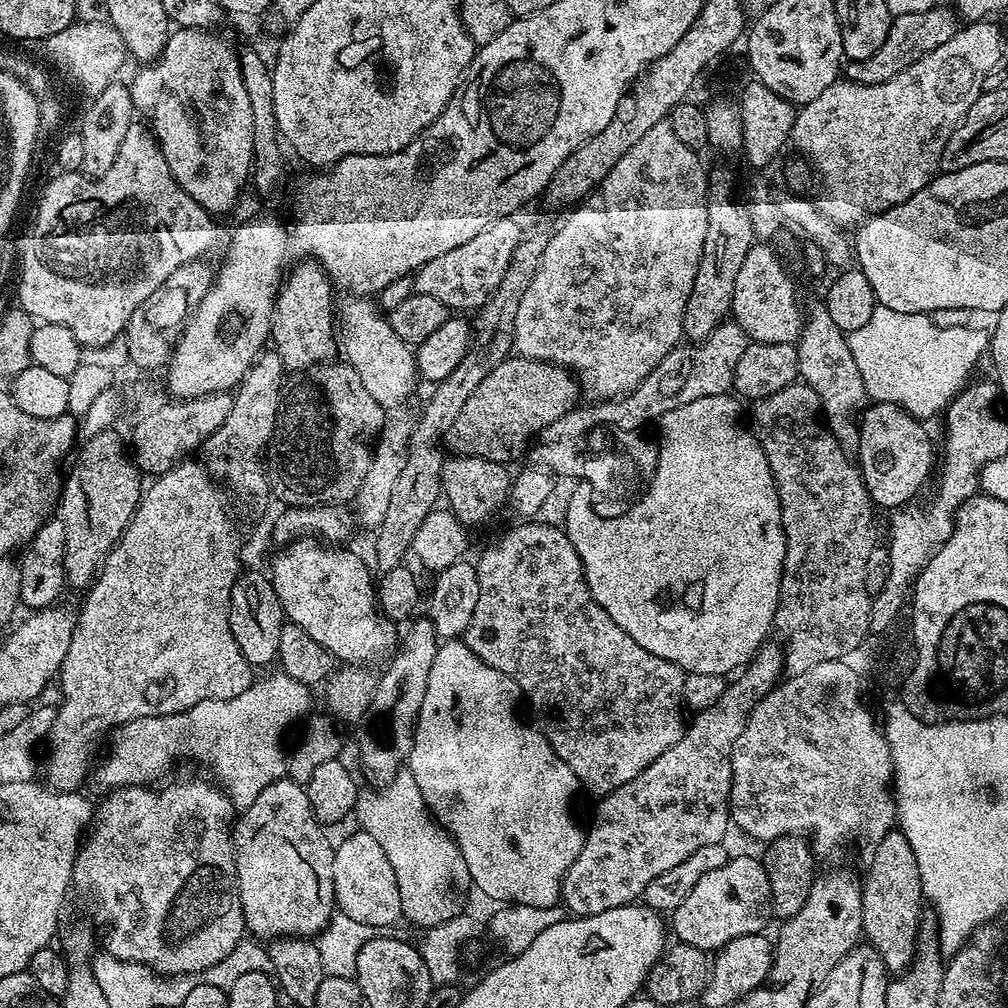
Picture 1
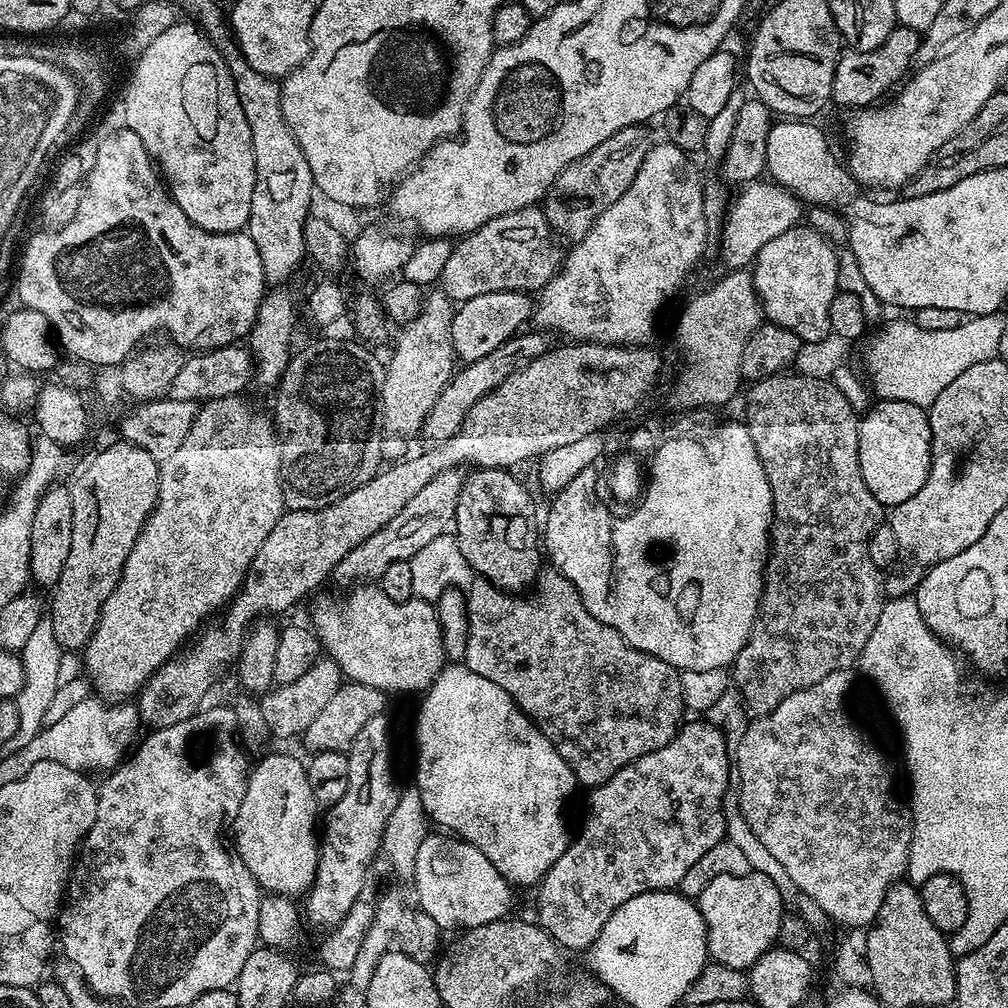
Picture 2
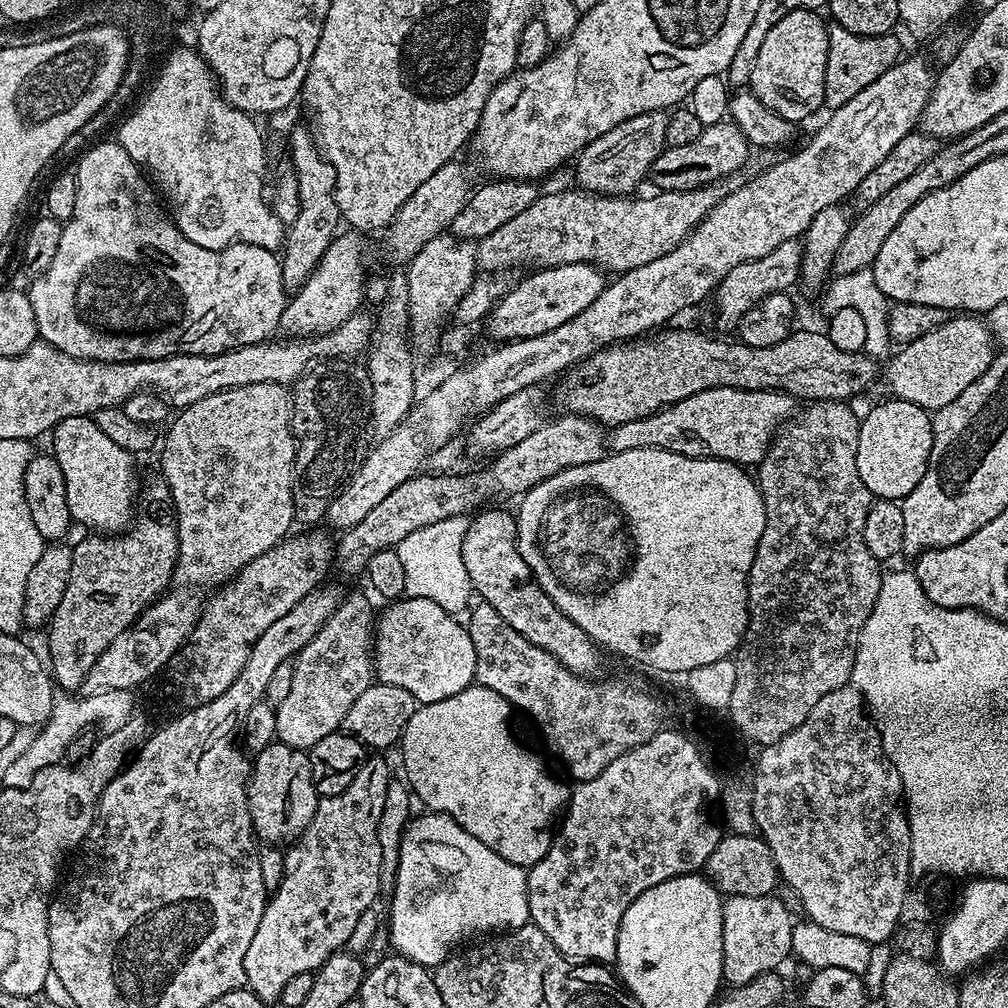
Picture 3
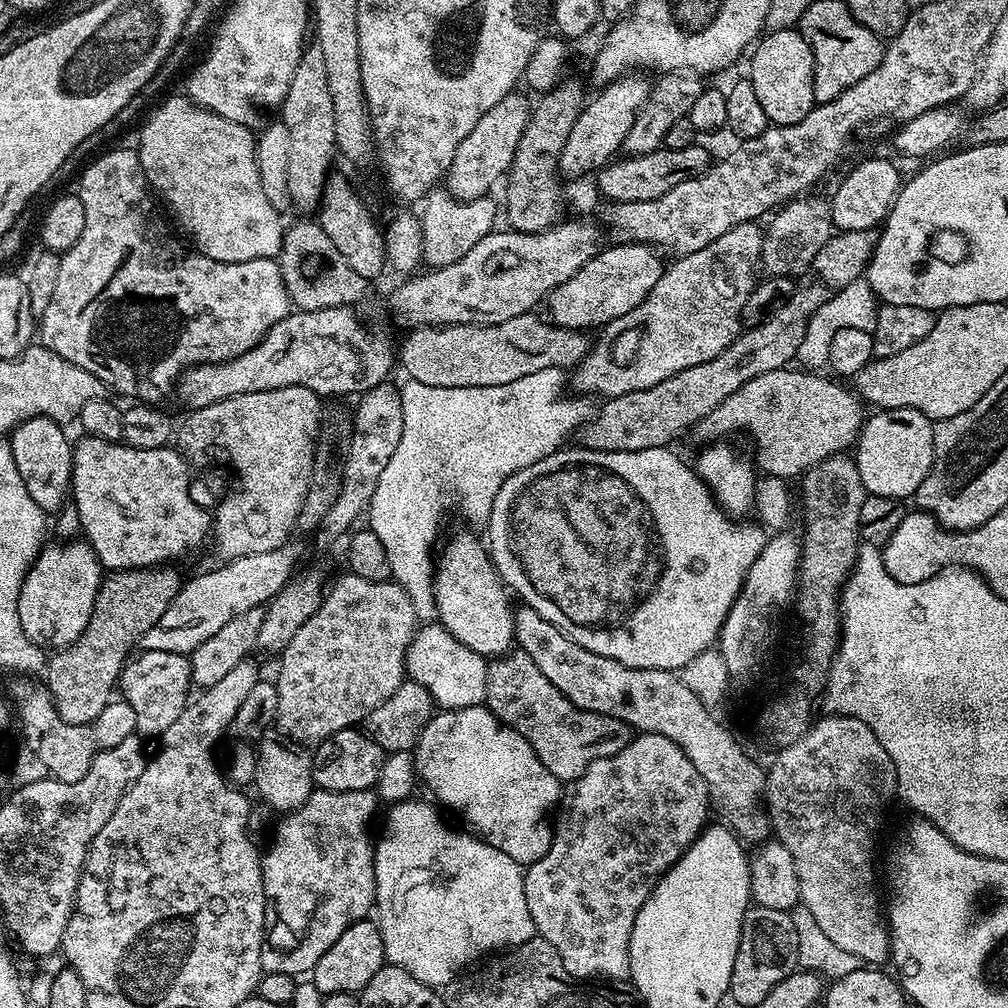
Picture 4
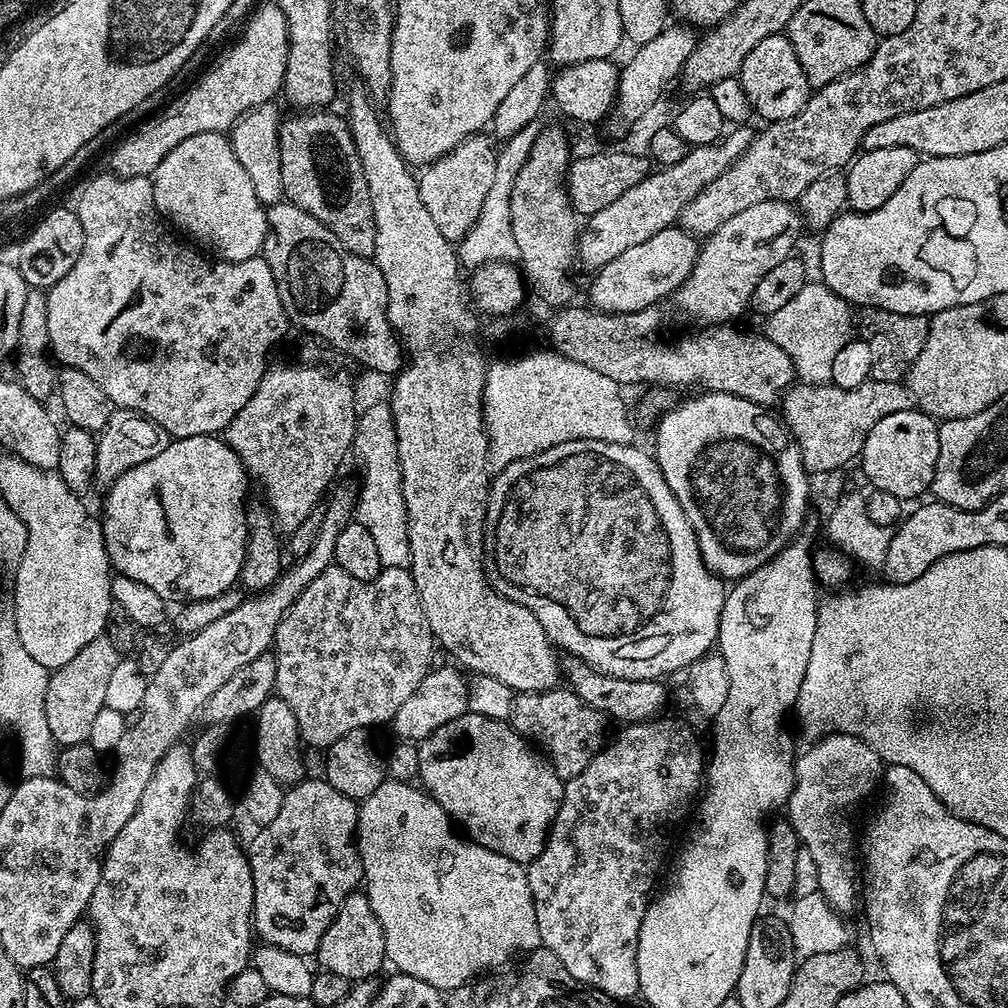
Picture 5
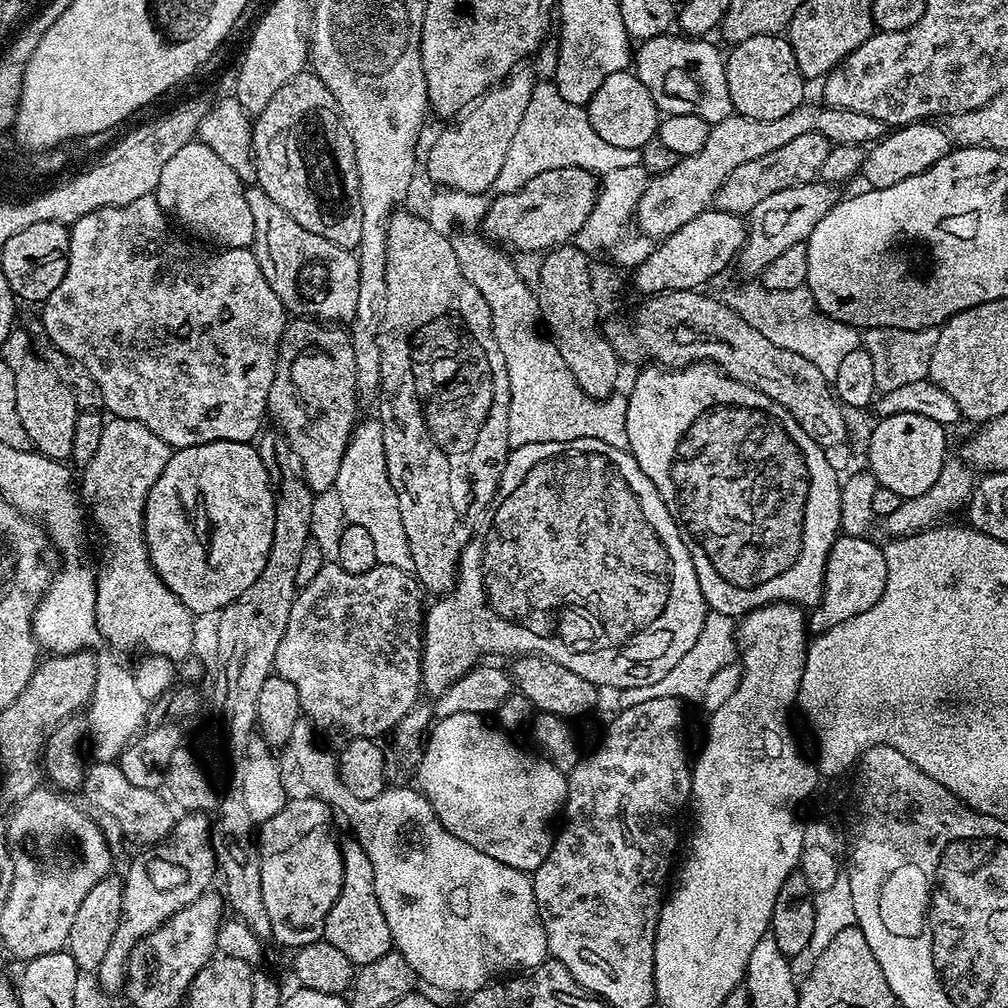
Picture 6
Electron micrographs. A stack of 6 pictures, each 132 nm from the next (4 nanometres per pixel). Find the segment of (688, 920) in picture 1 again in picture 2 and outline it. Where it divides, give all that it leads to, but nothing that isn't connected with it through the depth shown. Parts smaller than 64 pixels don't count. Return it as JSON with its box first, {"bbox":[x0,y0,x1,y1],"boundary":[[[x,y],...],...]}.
{"bbox":[698,871,786,970],"boundary":[[[750,871],[745,876],[722,874],[702,890],[698,907],[708,931],[708,955],[715,963],[747,970],[778,941],[786,907],[778,887],[767,876]]]}

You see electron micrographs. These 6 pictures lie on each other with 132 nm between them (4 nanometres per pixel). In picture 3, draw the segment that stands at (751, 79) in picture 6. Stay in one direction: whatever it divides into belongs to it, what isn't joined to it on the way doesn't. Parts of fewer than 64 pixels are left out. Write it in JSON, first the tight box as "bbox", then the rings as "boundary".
{"bbox":[750,10,828,122],"boundary":[[[792,10],[779,19],[763,39],[762,50],[753,64],[750,90],[764,107],[793,122],[821,111],[828,53],[828,24],[819,11]]]}

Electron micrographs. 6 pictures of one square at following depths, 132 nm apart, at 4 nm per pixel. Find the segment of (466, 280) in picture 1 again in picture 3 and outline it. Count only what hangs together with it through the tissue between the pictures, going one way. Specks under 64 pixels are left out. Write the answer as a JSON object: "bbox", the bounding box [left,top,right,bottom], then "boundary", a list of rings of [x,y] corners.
{"bbox":[476,182,730,274],"boundary":[[[724,182],[715,184],[707,184],[701,188],[694,190],[686,190],[685,192],[662,192],[657,191],[656,196],[640,196],[641,194],[629,194],[627,196],[602,196],[595,192],[586,192],[583,190],[575,190],[576,192],[547,192],[535,200],[530,206],[526,206],[526,210],[522,210],[522,214],[510,218],[510,222],[506,222],[506,226],[502,226],[499,230],[494,230],[494,234],[490,234],[486,238],[482,238],[476,244],[476,263],[479,271],[484,274],[505,274],[511,268],[527,269],[531,266],[533,269],[553,268],[554,266],[562,266],[563,264],[594,264],[601,269],[607,270],[612,274],[629,272],[638,266],[646,266],[646,262],[654,262],[654,258],[662,258],[664,254],[670,254],[670,250],[674,250],[684,239],[686,239],[692,231],[694,231],[701,222],[706,218],[706,214],[710,214],[710,210],[714,210],[714,206],[718,206],[718,202],[722,202],[722,198],[728,195],[730,188]]]}

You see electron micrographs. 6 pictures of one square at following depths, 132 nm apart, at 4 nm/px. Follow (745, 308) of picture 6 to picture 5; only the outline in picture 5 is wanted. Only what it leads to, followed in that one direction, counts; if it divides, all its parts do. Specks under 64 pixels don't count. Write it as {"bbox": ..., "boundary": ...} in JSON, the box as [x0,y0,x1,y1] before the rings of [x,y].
{"bbox":[766,282,854,384],"boundary":[[[806,282],[782,310],[774,310],[774,314],[766,317],[766,335],[790,354],[790,362],[794,362],[797,377],[803,383],[827,384],[838,350],[854,339],[854,308],[824,283],[812,283]]]}

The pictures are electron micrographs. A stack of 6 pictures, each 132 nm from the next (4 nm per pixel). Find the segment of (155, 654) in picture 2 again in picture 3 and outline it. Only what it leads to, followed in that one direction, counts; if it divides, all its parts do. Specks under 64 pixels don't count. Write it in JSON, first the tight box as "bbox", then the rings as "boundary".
{"bbox":[160,382,296,586],"boundary":[[[254,382],[254,386],[210,394],[210,398],[194,402],[194,406],[179,409],[175,416],[167,425],[168,433],[162,436],[164,449],[160,452],[162,479],[168,483],[174,508],[176,504],[178,558],[174,576],[184,584],[220,586],[252,559],[279,544],[289,535],[288,527],[294,524],[292,475],[296,439],[292,433],[292,397],[285,385]]]}

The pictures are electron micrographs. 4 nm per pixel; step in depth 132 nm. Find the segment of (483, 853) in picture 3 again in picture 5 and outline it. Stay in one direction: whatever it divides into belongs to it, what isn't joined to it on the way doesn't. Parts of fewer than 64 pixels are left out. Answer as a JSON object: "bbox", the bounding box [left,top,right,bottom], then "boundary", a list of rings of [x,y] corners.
{"bbox":[354,778,541,990],"boundary":[[[386,778],[382,782],[382,786],[378,786],[378,790],[374,790],[374,794],[370,794],[365,800],[359,801],[358,807],[360,816],[356,820],[354,843],[360,850],[360,861],[364,867],[362,884],[366,889],[370,906],[382,926],[382,934],[386,942],[385,957],[390,961],[390,964],[393,964],[393,969],[396,972],[405,972],[408,976],[422,978],[422,982],[441,990],[451,990],[468,984],[470,981],[485,975],[489,970],[503,969],[509,963],[507,960],[511,956],[517,955],[516,957],[519,957],[521,954],[535,952],[537,948],[541,947],[538,918],[534,914],[532,891],[530,890],[525,865],[514,862],[502,854],[494,854],[494,850],[486,850],[486,846],[475,844],[473,840],[465,838],[454,827],[454,821],[448,815],[448,811],[432,796],[428,795],[423,787],[417,786],[415,783],[404,783]]]}

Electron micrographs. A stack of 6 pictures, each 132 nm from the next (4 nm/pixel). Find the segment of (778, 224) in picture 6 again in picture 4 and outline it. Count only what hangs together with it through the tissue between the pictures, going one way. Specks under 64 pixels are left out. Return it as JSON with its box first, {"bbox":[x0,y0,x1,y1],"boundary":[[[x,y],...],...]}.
{"bbox":[571,222,763,398],"boundary":[[[745,222],[726,230],[726,234],[710,242],[710,246],[694,250],[694,254],[675,257],[671,261],[673,264],[669,263],[665,267],[662,278],[658,278],[654,290],[650,290],[641,304],[634,306],[630,314],[622,314],[622,318],[614,318],[614,322],[599,329],[600,337],[594,340],[587,356],[571,373],[571,387],[573,384],[577,388],[573,389],[580,394],[597,392],[600,398],[611,398],[658,386],[658,382],[666,382],[666,378],[690,366],[698,366],[702,362],[710,362],[710,358],[718,358],[718,354],[722,354],[722,350],[731,346],[741,334],[746,298],[758,280],[756,268],[758,272],[763,241],[761,225]]]}

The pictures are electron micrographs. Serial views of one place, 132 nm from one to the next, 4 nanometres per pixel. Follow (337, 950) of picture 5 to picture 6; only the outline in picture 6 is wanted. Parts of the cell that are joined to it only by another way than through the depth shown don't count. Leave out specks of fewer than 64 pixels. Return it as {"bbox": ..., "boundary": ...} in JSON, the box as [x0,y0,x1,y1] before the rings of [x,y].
{"bbox":[323,838,394,964],"boundary":[[[354,838],[340,844],[340,857],[344,859],[342,890],[338,894],[338,902],[334,902],[330,914],[326,914],[323,939],[338,946],[352,964],[369,964],[394,948],[390,926],[386,926],[386,914],[382,914],[382,906],[378,906],[378,894],[374,890],[374,866],[370,864],[366,850],[362,850]]]}

